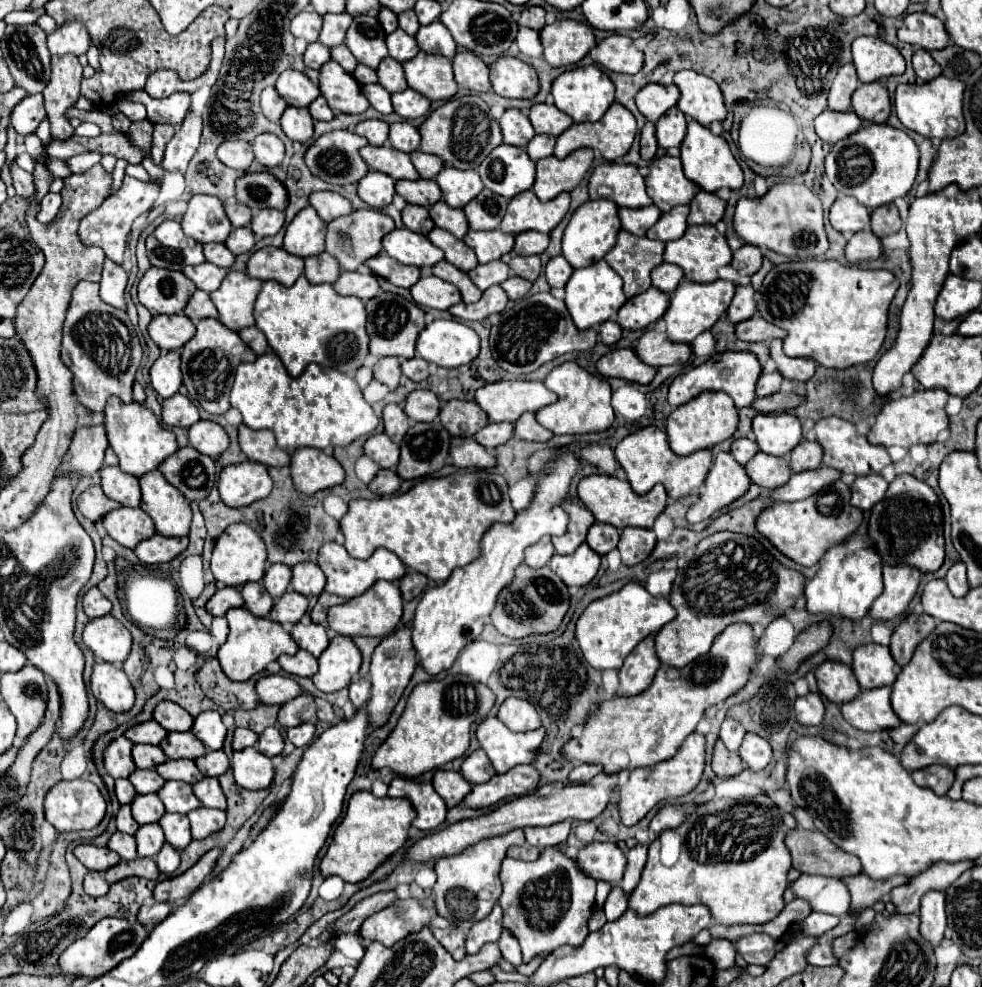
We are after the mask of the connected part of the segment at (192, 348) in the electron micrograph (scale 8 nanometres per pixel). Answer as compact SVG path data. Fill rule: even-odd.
M205 318L199 320L197 324L197 334L181 348L181 370L183 370L183 386L189 392L189 400L195 404L195 400L199 402L199 406L209 412L209 414L225 414L229 410L229 390L233 384L233 370L235 366L239 366L241 362L255 362L255 354L245 346L245 342L237 336L237 332L229 330L227 326L223 326L219 320L215 318Z

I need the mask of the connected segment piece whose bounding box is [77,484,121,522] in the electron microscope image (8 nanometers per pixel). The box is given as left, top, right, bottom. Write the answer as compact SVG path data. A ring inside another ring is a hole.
M95 484L95 486L87 488L87 490L77 498L77 506L79 506L79 512L81 512L87 520L99 522L107 512L119 508L121 504L115 502L115 500L109 500L109 498L103 494L101 486Z

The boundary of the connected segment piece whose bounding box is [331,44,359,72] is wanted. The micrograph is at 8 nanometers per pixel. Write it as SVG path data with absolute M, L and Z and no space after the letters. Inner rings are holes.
M345 44L331 48L331 58L333 58L335 62L339 62L347 72L353 72L355 66L359 64L359 62L355 60L355 56L349 52L349 48L347 48Z

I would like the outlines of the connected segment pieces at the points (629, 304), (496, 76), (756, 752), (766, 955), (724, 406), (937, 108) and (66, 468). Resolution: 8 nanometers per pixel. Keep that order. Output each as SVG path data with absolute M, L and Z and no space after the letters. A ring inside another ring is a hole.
M653 286L647 292L641 292L639 296L629 298L617 316L617 322L625 330L643 330L649 324L655 324L669 304L669 294L663 294L661 290L655 290Z
M499 56L499 60L491 64L491 84L493 90L505 98L533 98L539 92L539 80L535 68L513 56Z
M745 734L743 744L739 748L739 758L745 762L745 766L753 772L759 772L769 766L773 760L773 752L767 740L763 740L757 734Z
M767 934L743 936L737 942L733 942L733 946L747 964L767 966L771 962L771 958L775 956L775 940L771 940Z
M703 392L691 402L675 408L671 416L667 418L667 438L671 444L671 450L679 456L689 456L697 450L711 450L715 444L731 438L737 430L739 414L731 398L723 392Z
M937 76L925 84L899 84L895 92L895 112L901 124L925 138L955 138L963 134L963 92L965 84L959 80L951 80L947 76ZM955 120L955 124L953 124Z
M79 426L73 434L71 446L57 470L57 474L89 476L101 470L103 454L107 450L107 432L105 426Z

